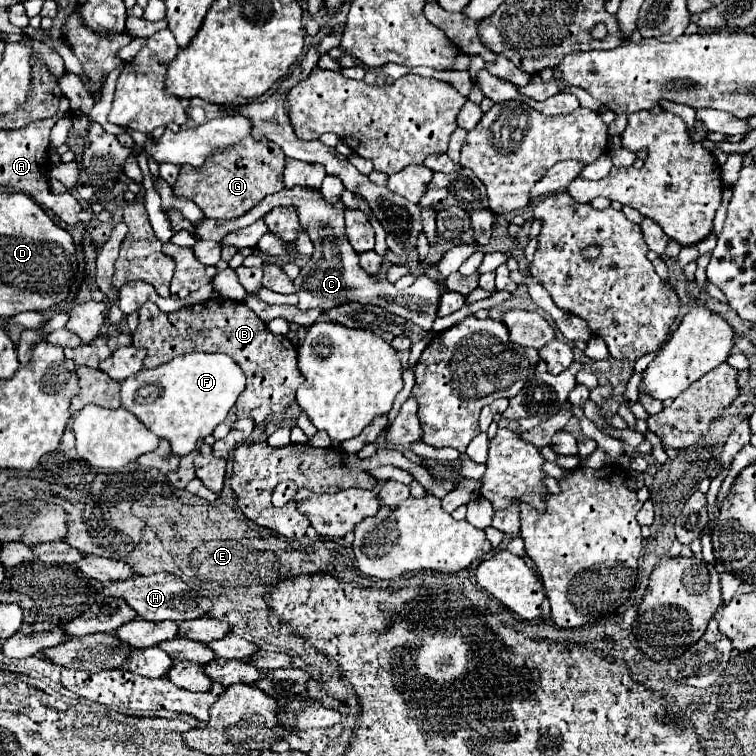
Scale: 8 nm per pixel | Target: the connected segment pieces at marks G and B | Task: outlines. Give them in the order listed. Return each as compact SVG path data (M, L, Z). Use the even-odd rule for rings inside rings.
M245 137L231 147L215 149L201 167L181 167L173 193L181 199L193 201L207 219L237 219L245 215L247 211L251 211L257 203L261 203L263 197L273 195L283 189L283 169L285 169L285 155L279 153L275 145L265 145L263 141Z
M213 297L173 313L163 313L149 301L139 309L139 325L133 331L133 345L147 351L147 369L193 351L229 355L247 377L247 387L235 403L237 417L251 417L255 423L263 423L273 413L285 413L295 401L297 387L303 383L303 373L297 369L297 347L287 337L273 335L243 303L225 297Z

